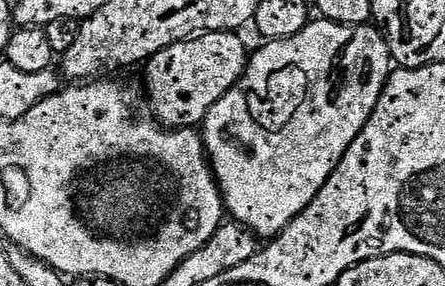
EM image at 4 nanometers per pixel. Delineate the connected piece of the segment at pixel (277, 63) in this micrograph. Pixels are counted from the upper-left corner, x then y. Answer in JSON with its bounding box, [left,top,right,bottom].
[203,20,395,240]

